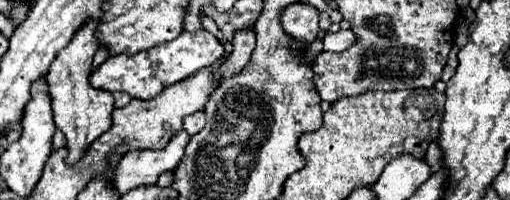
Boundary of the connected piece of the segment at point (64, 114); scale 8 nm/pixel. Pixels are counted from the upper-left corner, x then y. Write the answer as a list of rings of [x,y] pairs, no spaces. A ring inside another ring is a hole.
[[[88,19],[72,37],[72,41],[56,55],[52,61],[46,81],[50,85],[52,95],[52,111],[54,111],[54,123],[58,129],[66,135],[66,145],[70,149],[68,163],[78,161],[88,145],[100,137],[100,133],[108,131],[112,125],[112,109],[114,109],[114,97],[106,89],[96,89],[90,85],[88,77],[92,71],[92,59],[94,53],[100,49],[100,41],[96,37],[100,19]]]

